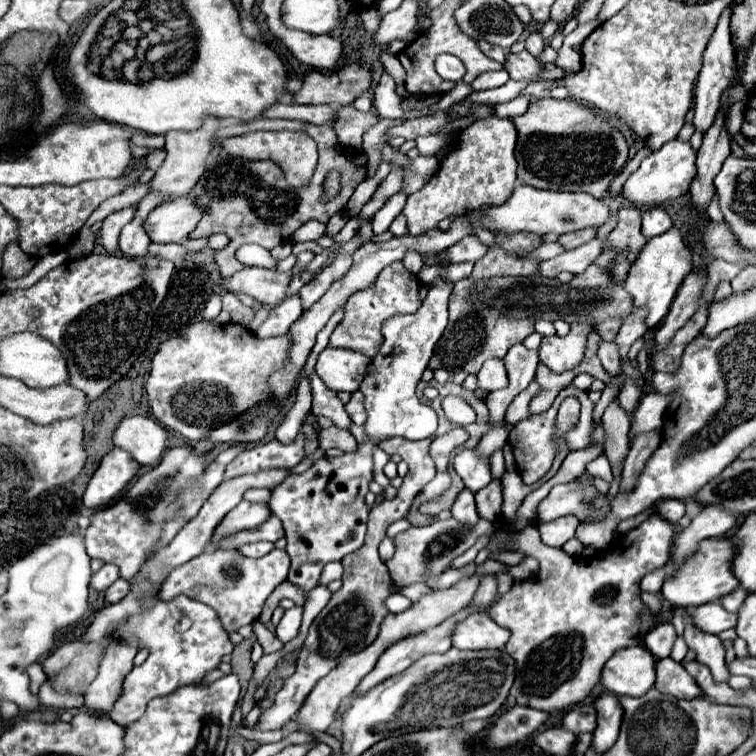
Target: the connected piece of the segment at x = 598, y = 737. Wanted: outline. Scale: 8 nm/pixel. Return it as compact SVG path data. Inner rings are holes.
M605 691L601 693L595 703L593 703L595 711L597 711L597 727L593 731L593 747L603 753L607 751L619 733L621 727L621 719L623 719L623 707L619 705L619 699Z

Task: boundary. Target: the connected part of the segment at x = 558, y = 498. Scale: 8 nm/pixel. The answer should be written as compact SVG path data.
M573 479L563 485L555 485L549 495L537 507L537 521L553 521L565 515L573 515L579 521L599 523L611 513L609 495L599 495L593 483Z

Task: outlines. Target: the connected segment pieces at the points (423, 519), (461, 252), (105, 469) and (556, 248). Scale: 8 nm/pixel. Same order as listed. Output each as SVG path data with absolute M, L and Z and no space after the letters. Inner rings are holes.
M413 505L411 507L411 511L407 513L407 517L405 517L413 527L421 527L421 525L431 525L433 521L435 521L435 517L433 515L423 515L423 513L419 513L417 511L417 507Z
M467 235L465 239L461 239L459 243L455 243L453 247L445 249L443 253L439 253L439 257L443 261L451 261L451 263L463 263L463 261L479 261L483 255L487 253L487 245L483 245L477 235Z
M113 447L99 463L97 471L93 473L87 489L83 493L83 505L89 509L99 509L111 503L125 485L137 475L139 463L127 455L127 451Z
M545 243L543 247L535 249L533 257L537 257L537 259L553 259L553 257L561 255L563 251L565 251L565 249L563 249L559 243Z

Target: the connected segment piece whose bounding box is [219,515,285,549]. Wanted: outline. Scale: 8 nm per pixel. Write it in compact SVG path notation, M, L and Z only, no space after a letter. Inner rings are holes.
M271 515L271 519L267 519L263 525L255 527L255 529L239 531L239 533L227 537L223 543L219 543L219 549L239 549L245 543L257 543L257 541L271 541L271 543L275 543L283 535L285 535L285 531L283 531L281 521L275 515Z

